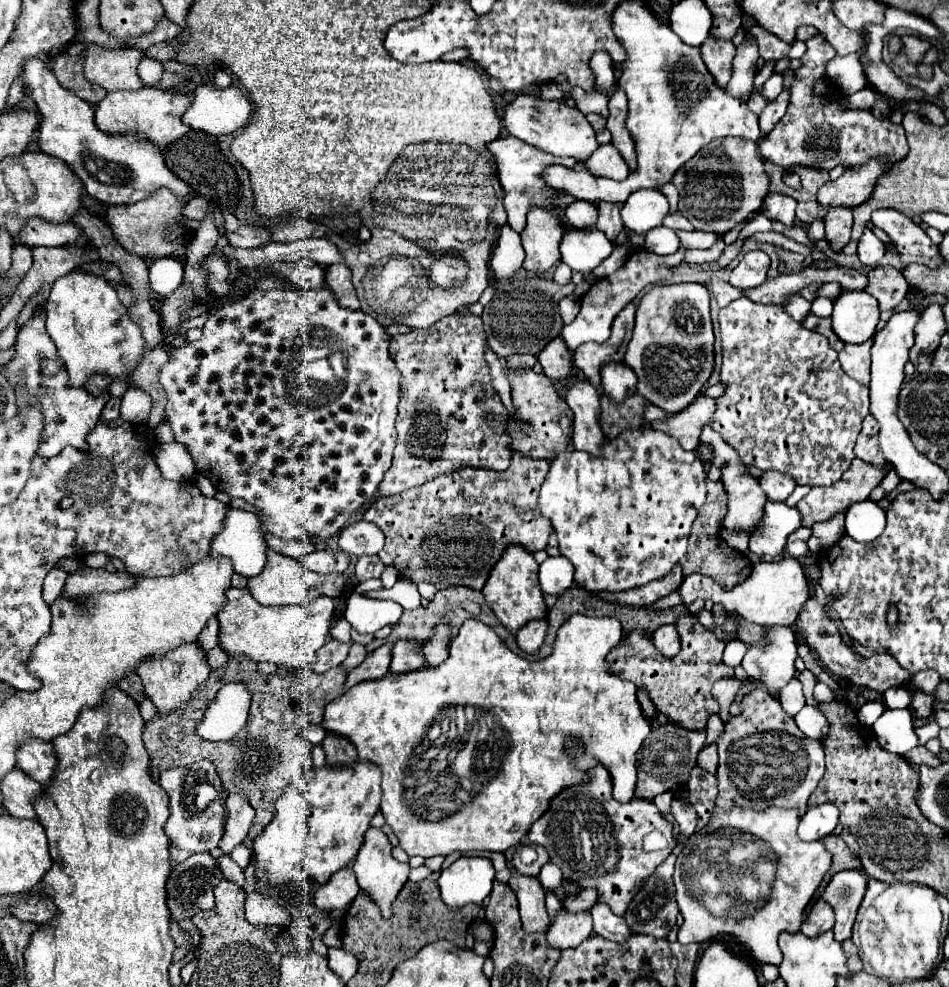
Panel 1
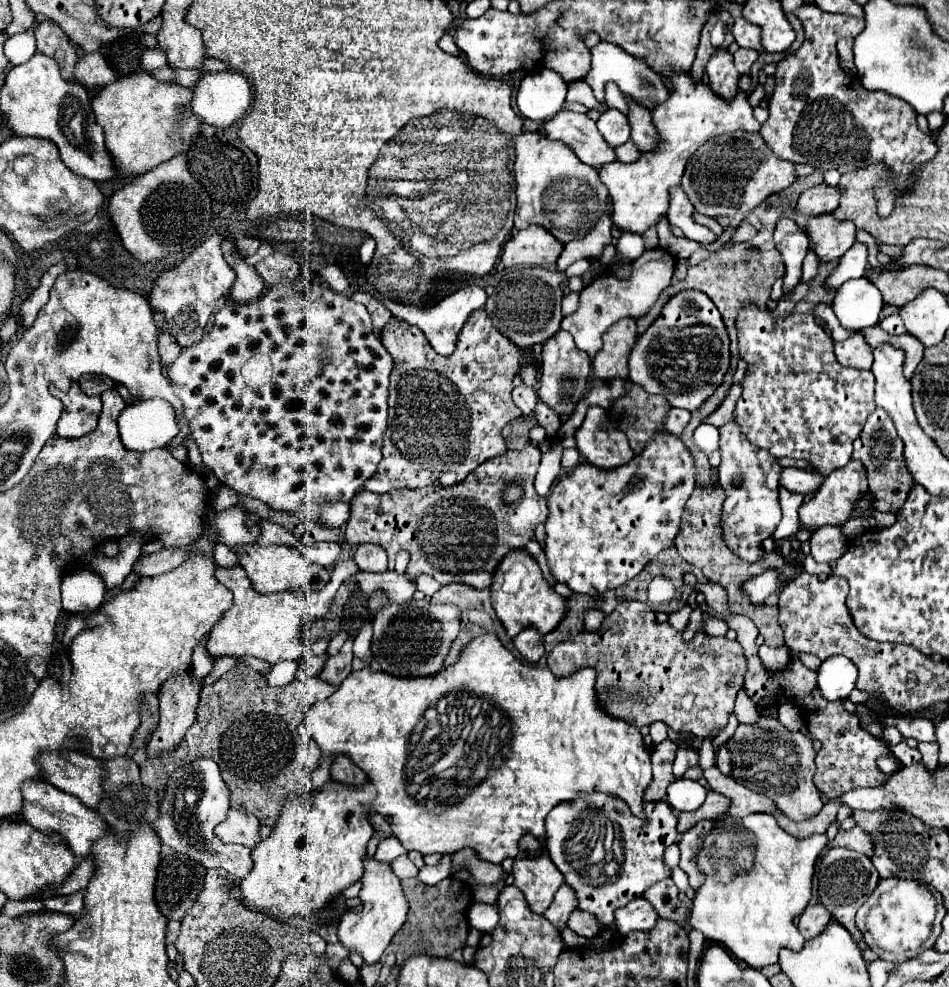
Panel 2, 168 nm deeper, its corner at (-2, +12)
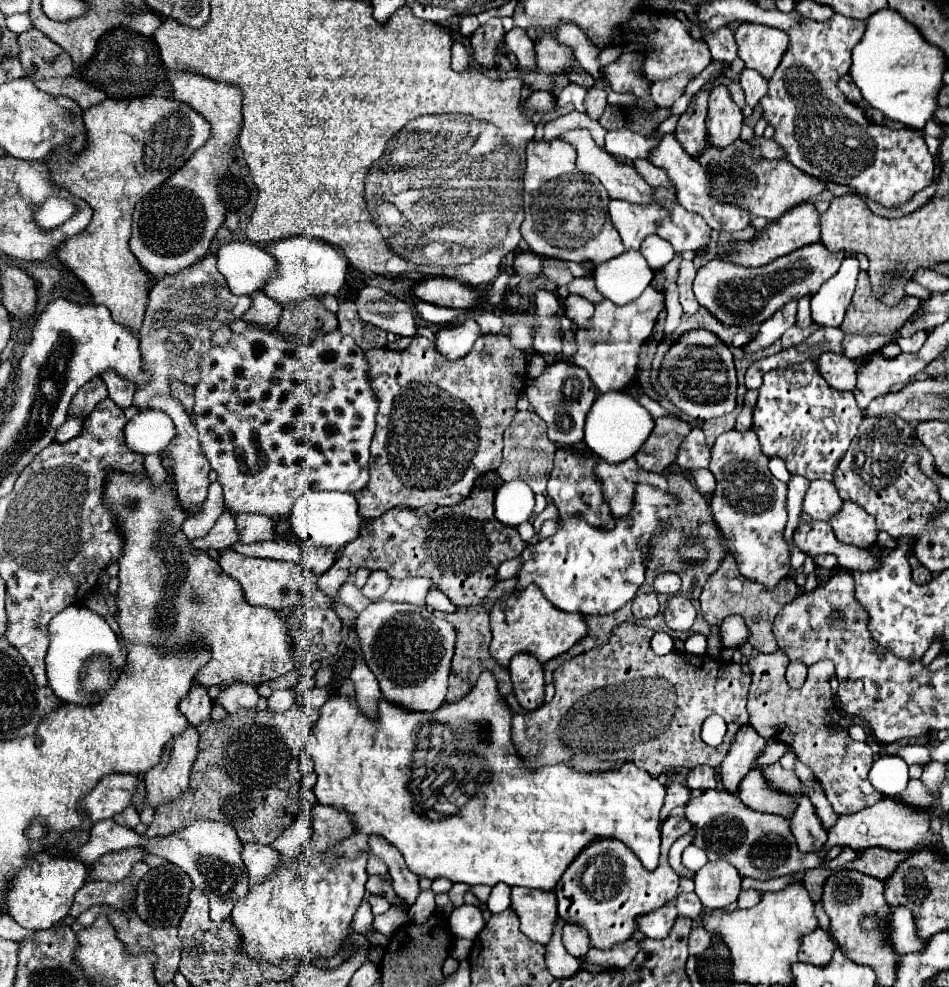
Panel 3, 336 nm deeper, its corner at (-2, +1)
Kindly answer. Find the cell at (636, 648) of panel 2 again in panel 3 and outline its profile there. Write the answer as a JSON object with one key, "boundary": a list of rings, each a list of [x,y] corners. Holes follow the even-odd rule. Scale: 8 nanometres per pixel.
{"boundary":[[[622,622],[612,630],[612,636],[588,652],[582,652],[554,670],[556,694],[550,704],[540,706],[528,714],[514,714],[514,738],[520,754],[536,756],[540,762],[576,762],[580,770],[616,768],[624,760],[636,762],[652,776],[668,772],[668,768],[684,770],[700,764],[718,768],[728,752],[728,746],[742,724],[748,724],[746,696],[750,674],[742,662],[722,662],[706,656],[692,656],[686,652],[670,652],[658,656],[650,648],[654,630],[636,622]],[[718,714],[726,720],[728,732],[718,748],[702,744],[700,726],[710,716]]]}

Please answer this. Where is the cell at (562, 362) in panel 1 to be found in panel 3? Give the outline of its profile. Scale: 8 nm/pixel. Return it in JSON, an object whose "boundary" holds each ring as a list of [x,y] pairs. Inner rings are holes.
{"boundary":[[[556,360],[544,368],[544,372],[536,378],[536,386],[526,392],[534,412],[548,424],[548,438],[556,446],[576,446],[584,438],[584,422],[596,400],[596,386],[588,378],[588,372],[572,362]]]}

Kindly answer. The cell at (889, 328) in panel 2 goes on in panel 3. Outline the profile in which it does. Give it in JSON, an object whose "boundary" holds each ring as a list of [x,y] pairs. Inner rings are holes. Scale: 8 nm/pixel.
{"boundary":[[[916,332],[908,338],[900,338],[898,340],[898,346],[904,350],[904,352],[914,352],[914,350],[920,350],[920,346],[926,342],[926,332]]]}

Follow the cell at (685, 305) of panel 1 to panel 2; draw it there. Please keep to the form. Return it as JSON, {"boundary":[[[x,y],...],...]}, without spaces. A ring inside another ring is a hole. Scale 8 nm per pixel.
{"boundary":[[[682,291],[672,297],[662,315],[638,337],[630,353],[630,381],[648,393],[664,395],[672,407],[698,411],[722,385],[730,367],[730,339],[722,315],[708,295]]]}

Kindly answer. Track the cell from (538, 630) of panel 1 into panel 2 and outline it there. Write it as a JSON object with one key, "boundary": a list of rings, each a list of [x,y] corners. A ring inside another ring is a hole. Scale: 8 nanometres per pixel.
{"boundary":[[[534,627],[524,629],[522,633],[518,633],[514,637],[514,647],[518,649],[518,653],[530,661],[530,663],[538,663],[538,659],[544,655],[544,645],[542,645],[542,635],[536,633]]]}

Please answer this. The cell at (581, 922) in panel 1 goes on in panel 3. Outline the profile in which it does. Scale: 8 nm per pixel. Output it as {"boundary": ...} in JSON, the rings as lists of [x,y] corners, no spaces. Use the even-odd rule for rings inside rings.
{"boundary":[[[566,924],[564,926],[564,946],[572,956],[582,958],[588,948],[590,948],[590,938],[588,932],[582,926],[574,926],[574,924]]]}

